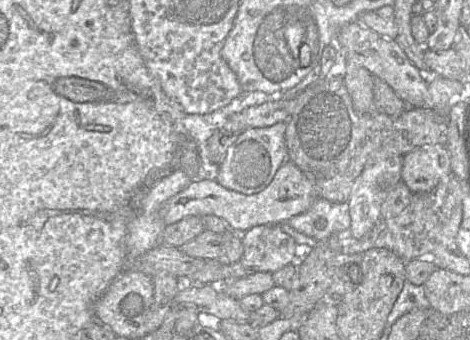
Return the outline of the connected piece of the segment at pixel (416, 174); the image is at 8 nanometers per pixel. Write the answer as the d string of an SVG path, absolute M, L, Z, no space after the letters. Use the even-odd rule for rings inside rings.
M423 145L402 157L402 181L412 193L431 191L449 175L452 170L445 145Z

